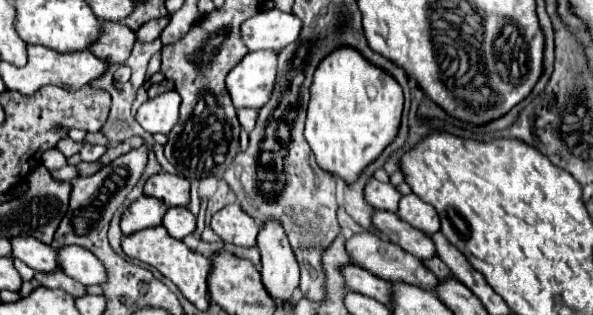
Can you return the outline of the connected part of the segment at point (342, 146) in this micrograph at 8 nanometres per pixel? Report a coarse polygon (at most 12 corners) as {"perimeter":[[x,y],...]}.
{"perimeter":[[340,46],[314,72],[304,136],[350,184],[394,140],[402,88]]}

